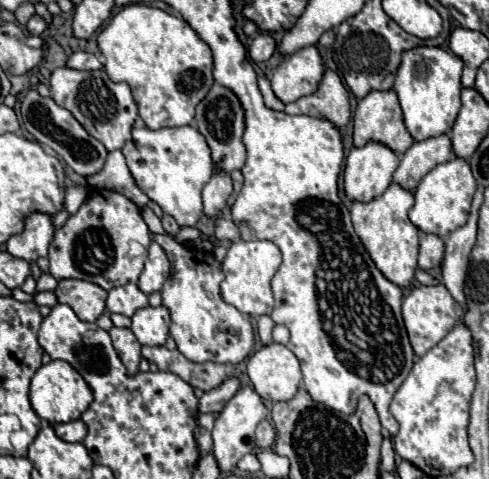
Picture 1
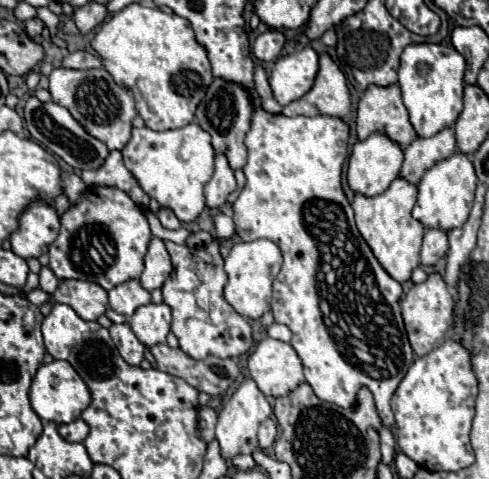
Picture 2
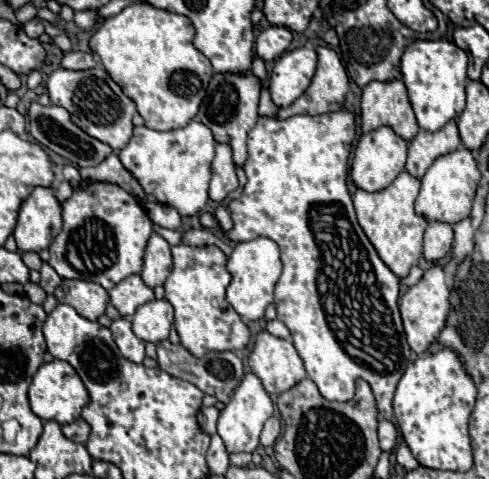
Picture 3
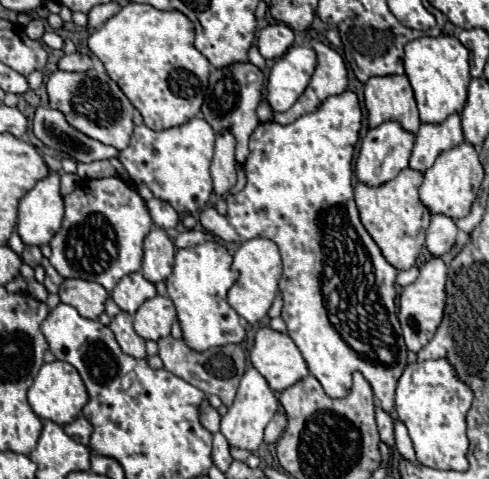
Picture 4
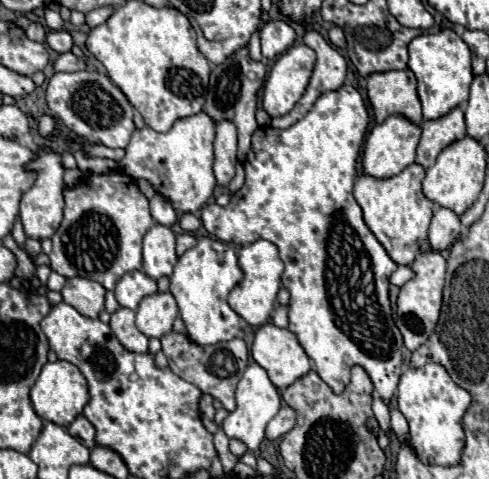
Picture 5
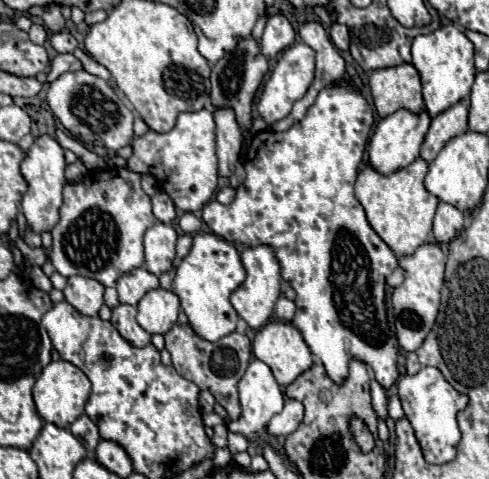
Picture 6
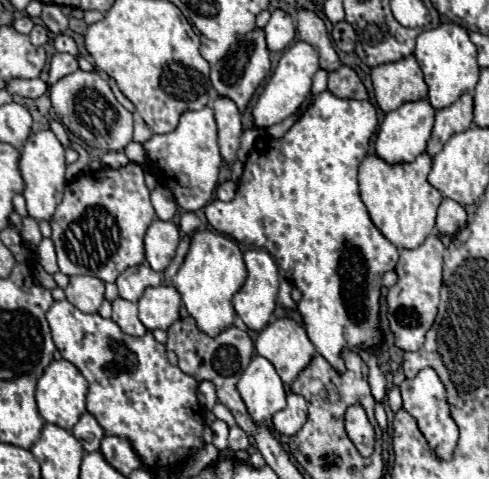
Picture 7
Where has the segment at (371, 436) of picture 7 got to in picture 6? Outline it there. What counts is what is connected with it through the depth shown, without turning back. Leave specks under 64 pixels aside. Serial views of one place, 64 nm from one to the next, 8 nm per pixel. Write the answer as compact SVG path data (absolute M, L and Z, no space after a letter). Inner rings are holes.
M356 417L352 418L352 420L350 420L350 430L354 436L355 442L364 453L373 450L375 446L374 437L362 420Z

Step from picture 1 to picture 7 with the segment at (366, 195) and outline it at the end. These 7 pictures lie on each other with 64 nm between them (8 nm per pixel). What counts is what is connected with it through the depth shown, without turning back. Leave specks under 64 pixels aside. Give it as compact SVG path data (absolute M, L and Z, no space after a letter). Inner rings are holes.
M428 100L402 104L398 110L384 116L376 134L374 154L380 156L388 164L412 162L416 156L420 156L426 150L426 142L432 134L432 126L434 126L434 108L430 106Z

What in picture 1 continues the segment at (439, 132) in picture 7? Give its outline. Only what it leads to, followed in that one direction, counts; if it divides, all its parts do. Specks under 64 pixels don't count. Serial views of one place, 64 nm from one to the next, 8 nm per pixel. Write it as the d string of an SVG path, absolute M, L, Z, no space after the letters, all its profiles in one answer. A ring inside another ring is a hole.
M446 134L414 142L402 156L400 164L392 176L392 182L400 184L404 190L414 192L418 182L438 164L452 160L452 142Z

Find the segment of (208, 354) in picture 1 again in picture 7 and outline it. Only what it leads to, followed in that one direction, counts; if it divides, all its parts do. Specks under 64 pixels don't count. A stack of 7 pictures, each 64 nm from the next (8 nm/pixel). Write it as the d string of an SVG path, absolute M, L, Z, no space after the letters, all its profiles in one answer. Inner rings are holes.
M198 230L192 236L190 250L174 276L172 286L180 292L188 314L196 320L196 326L208 336L218 336L220 332L224 332L224 328L230 328L236 318L232 296L242 288L244 280L246 266L238 244L220 232Z

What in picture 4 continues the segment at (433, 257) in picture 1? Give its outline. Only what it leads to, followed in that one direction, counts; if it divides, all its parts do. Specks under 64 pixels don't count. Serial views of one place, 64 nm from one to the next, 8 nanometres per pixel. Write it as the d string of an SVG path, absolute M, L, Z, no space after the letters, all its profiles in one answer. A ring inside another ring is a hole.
M434 214L426 232L426 250L436 258L448 254L454 246L456 234L458 234L458 228L452 218Z

